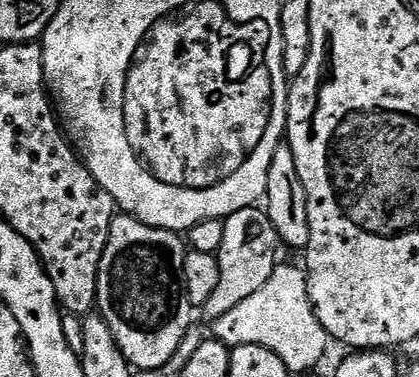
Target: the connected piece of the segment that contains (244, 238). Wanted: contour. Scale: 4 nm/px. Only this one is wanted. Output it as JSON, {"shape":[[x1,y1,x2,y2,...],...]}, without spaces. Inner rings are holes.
{"shape":[[260,205,248,206,224,219,223,244,217,250,219,264,219,284,215,292,211,292,211,300,203,307,203,314,209,320,223,316,223,312,231,312,242,300,247,300,254,292,259,292,267,280,271,280,271,272,279,264,277,246,279,239,275,232,275,224,271,224,268,213]]}

